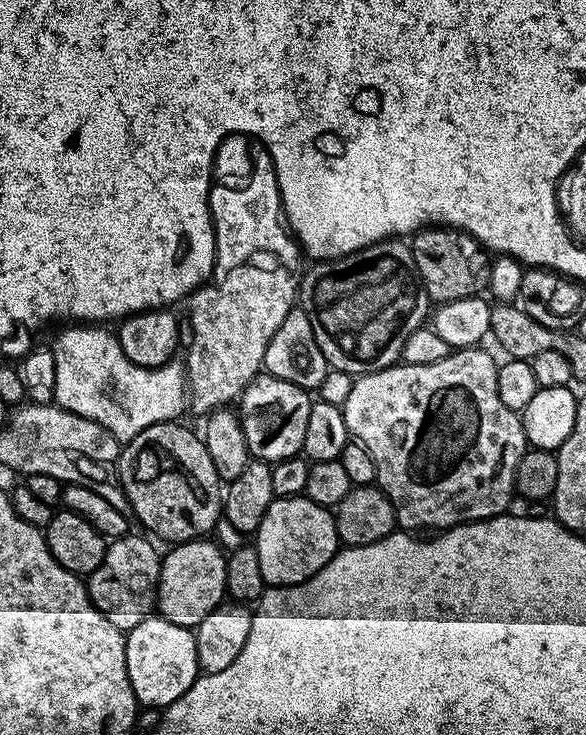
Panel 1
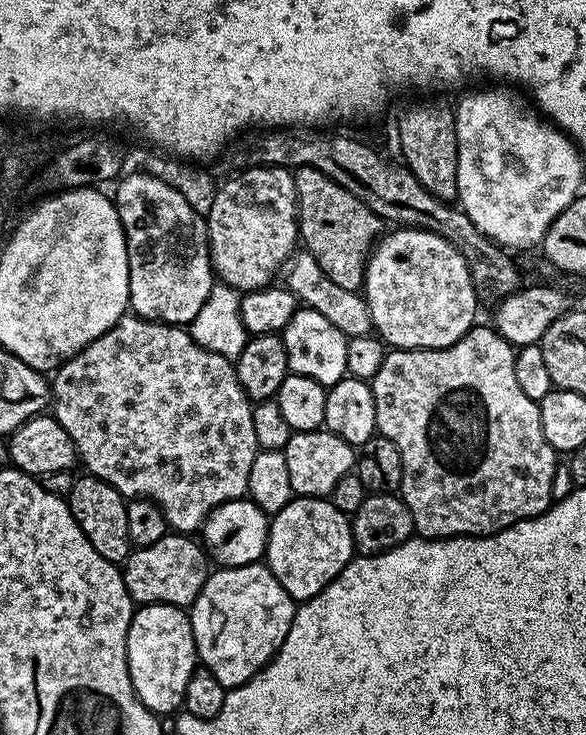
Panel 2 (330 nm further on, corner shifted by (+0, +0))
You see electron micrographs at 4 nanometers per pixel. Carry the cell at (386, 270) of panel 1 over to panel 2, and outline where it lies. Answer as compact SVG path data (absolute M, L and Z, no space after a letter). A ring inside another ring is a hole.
M317 168L295 169L296 210L298 213L298 236L303 247L316 256L318 266L330 278L338 282L342 290L360 292L364 287L364 271L368 258L382 235L382 221L366 206L350 194L338 182L326 178Z

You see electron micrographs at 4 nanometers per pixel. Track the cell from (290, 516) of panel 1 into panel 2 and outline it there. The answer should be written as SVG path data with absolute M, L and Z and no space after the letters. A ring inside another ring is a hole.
M296 496L271 517L266 566L293 600L303 602L323 592L352 559L352 525L349 517L332 505L331 499Z

